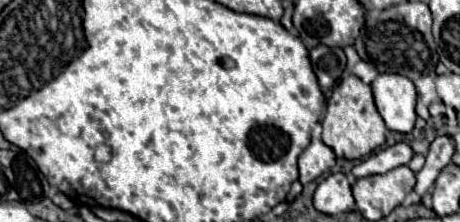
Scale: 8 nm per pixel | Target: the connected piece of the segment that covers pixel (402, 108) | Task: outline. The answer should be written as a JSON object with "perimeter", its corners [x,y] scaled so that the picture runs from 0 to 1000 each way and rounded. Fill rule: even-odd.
{"perimeter":[[[822,338],[809,365],[817,491],[848,590],[891,599],[904,545],[904,392],[874,338]]]}

